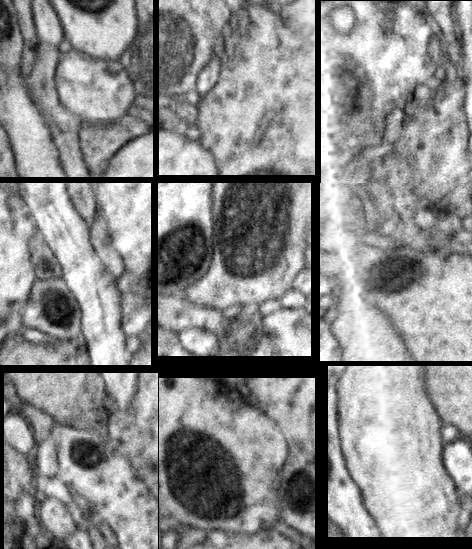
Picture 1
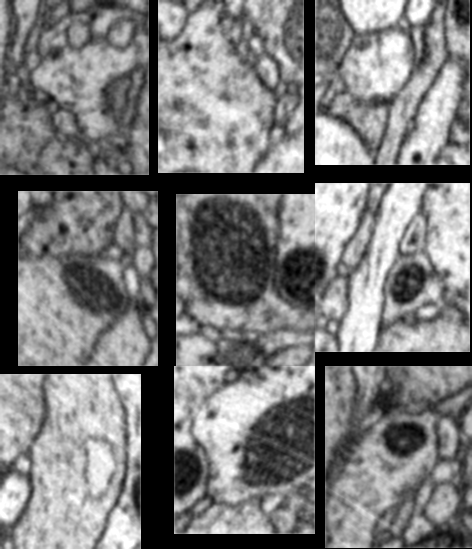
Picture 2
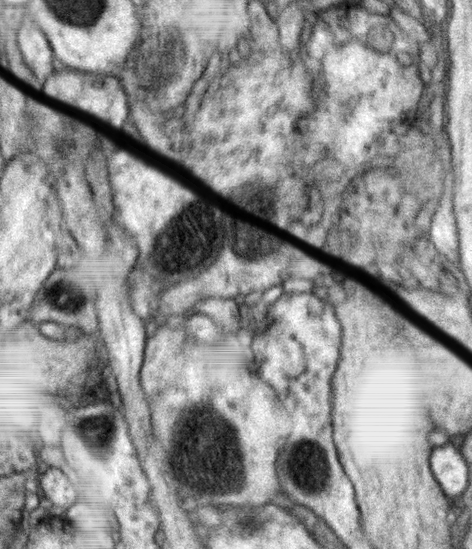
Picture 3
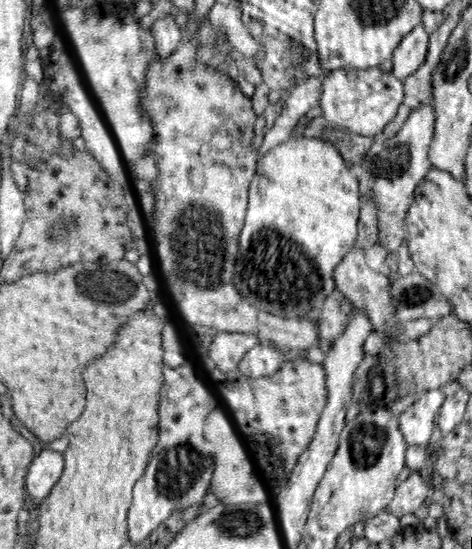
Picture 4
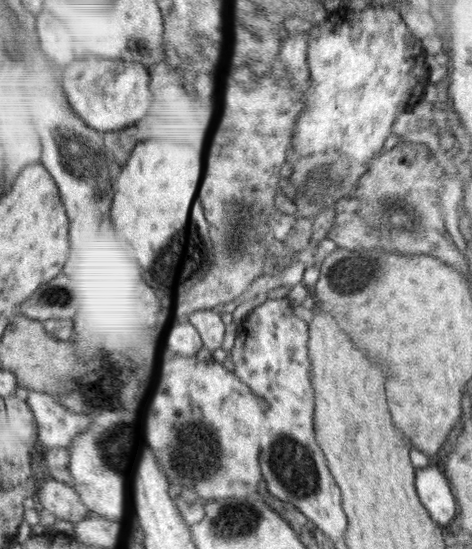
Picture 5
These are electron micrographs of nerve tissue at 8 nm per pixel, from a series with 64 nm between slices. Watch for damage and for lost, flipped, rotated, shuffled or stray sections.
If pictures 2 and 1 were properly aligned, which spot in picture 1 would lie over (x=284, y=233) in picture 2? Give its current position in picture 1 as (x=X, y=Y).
(x=205, y=202)

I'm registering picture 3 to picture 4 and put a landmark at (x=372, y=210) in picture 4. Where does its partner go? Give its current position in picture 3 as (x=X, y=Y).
(x=96, y=194)

